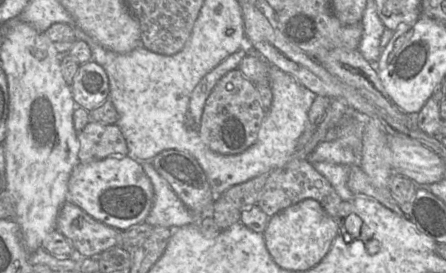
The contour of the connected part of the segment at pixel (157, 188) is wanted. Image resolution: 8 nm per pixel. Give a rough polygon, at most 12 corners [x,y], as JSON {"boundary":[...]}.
{"boundary":[[150,161],[141,164],[154,190],[144,222],[179,228],[196,224],[192,213]]}

